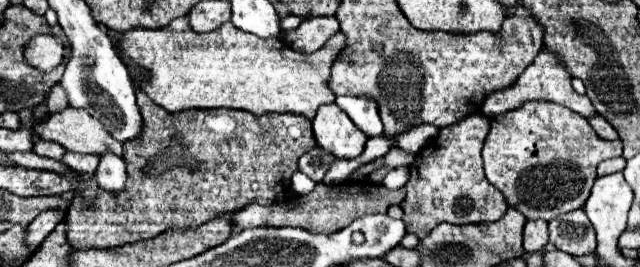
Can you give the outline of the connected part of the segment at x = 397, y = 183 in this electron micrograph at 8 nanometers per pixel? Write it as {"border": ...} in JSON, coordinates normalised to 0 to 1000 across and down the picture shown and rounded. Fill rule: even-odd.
{"border":[[[627,622],[609,637],[609,652],[603,652],[598,670],[598,697],[606,708],[625,708],[631,700],[641,667],[641,633],[634,622]]]}

